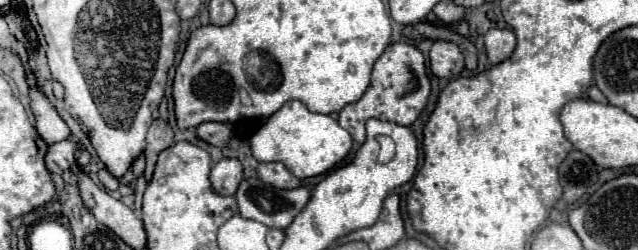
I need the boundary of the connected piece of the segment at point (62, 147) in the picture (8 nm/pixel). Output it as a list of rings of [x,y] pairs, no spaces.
[[[71,140],[51,144],[49,150],[47,150],[47,156],[45,156],[47,170],[51,174],[63,174],[67,168],[71,168],[71,164],[75,162],[75,152],[81,150],[81,148],[83,146],[79,142],[73,144]]]

